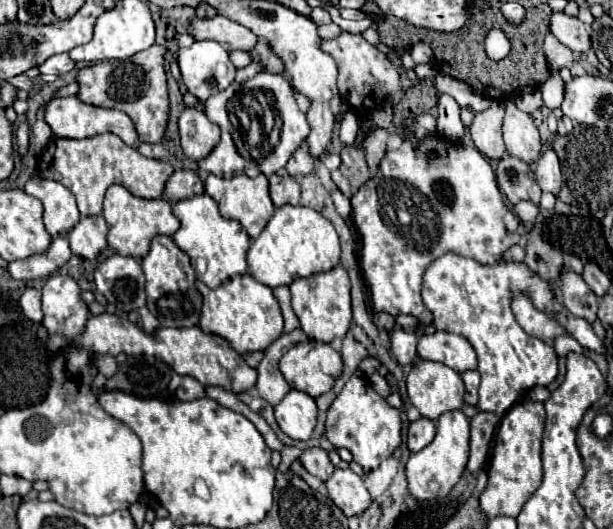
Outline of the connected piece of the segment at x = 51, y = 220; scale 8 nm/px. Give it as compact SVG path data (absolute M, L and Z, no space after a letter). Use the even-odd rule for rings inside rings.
M31 177L25 183L25 193L37 197L43 203L43 219L51 235L65 235L79 221L75 197L61 183L53 179Z

